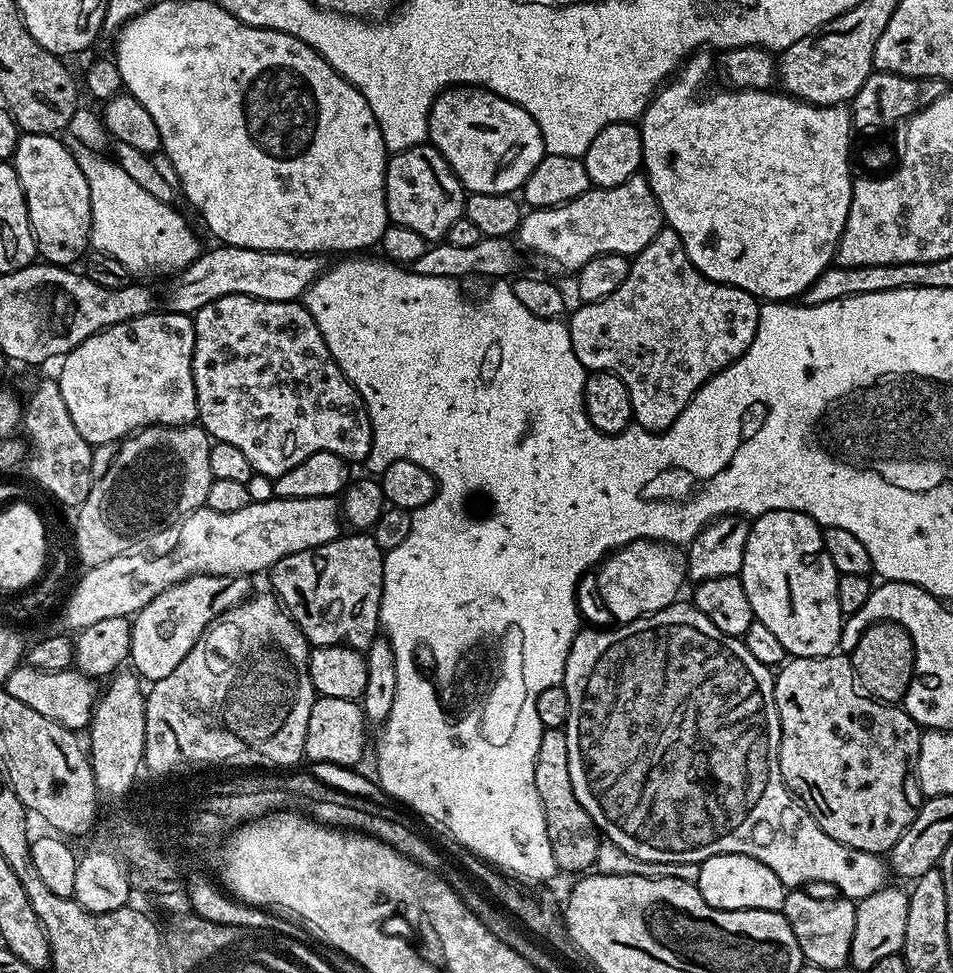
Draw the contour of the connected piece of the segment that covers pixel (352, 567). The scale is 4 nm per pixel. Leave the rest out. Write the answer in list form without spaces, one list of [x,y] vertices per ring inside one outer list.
[[[342,534],[317,548],[282,558],[270,569],[271,591],[300,625],[309,645],[342,644],[367,649],[380,628],[380,599],[384,589],[384,557],[371,534]]]

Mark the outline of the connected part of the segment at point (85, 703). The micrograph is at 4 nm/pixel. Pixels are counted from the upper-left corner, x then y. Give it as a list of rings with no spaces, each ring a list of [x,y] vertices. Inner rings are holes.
[[[21,662],[2,682],[2,687],[11,697],[18,698],[23,705],[30,706],[45,718],[53,719],[61,726],[73,730],[87,729],[92,723],[92,709],[98,699],[97,681],[83,672],[69,670],[66,672],[46,672]]]

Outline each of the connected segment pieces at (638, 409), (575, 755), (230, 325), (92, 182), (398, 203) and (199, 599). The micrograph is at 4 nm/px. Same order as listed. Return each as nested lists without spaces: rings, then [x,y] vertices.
[[[667,226],[661,228],[658,235],[641,252],[636,253],[634,259],[629,263],[626,282],[622,282],[622,286],[618,286],[618,290],[614,290],[614,294],[593,304],[581,303],[579,307],[580,309],[572,317],[569,315],[566,320],[570,330],[570,342],[574,346],[574,354],[578,354],[578,362],[582,362],[585,369],[592,372],[612,372],[618,378],[622,378],[622,382],[628,387],[635,423],[648,432],[665,432],[676,421],[678,414],[682,414],[682,410],[686,410],[686,406],[692,401],[699,388],[712,375],[733,364],[744,353],[750,346],[750,342],[754,342],[760,317],[760,304],[757,297],[741,288],[735,288],[729,284],[719,284],[704,277],[694,266],[694,262],[690,262],[686,250],[682,246],[682,238],[678,238],[676,231]]]
[[[677,602],[669,608],[652,612],[649,616],[643,616],[641,620],[631,620],[628,624],[612,627],[616,628],[608,628],[605,632],[598,633],[597,636],[592,632],[587,632],[587,630],[576,633],[574,642],[570,646],[570,654],[564,659],[564,679],[562,681],[562,687],[566,690],[566,698],[570,698],[570,714],[566,725],[566,750],[570,750],[570,786],[574,786],[574,798],[578,798],[582,810],[586,810],[586,814],[590,814],[590,818],[594,818],[596,827],[611,843],[616,844],[622,850],[626,850],[626,854],[630,854],[634,858],[642,858],[642,862],[650,862],[651,864],[699,865],[706,858],[718,854],[742,854],[770,866],[770,870],[774,870],[774,874],[778,874],[778,878],[783,882],[785,889],[800,890],[805,886],[812,886],[808,884],[833,884],[840,891],[837,893],[843,899],[857,902],[865,900],[870,894],[874,894],[885,887],[887,880],[884,879],[889,879],[890,876],[885,861],[875,852],[854,850],[849,844],[843,844],[834,838],[830,838],[830,834],[826,834],[826,830],[822,830],[822,826],[818,826],[818,822],[814,822],[814,818],[804,809],[804,805],[784,785],[784,779],[780,773],[780,712],[776,709],[776,699],[774,698],[774,672],[773,669],[768,668],[762,662],[758,662],[758,658],[754,658],[754,654],[750,654],[750,650],[746,650],[743,639],[722,634],[722,630],[718,630],[718,626],[714,626],[714,622],[710,622],[710,618],[706,618],[706,614],[699,612],[691,603],[683,604],[683,602]]]
[[[223,296],[206,306],[202,306],[194,313],[196,325],[196,337],[194,338],[194,350],[192,351],[192,373],[194,374],[194,386],[196,387],[196,414],[201,428],[208,431],[213,441],[221,440],[230,442],[246,459],[250,461],[253,473],[257,476],[275,478],[286,474],[286,470],[294,470],[298,462],[310,458],[310,454],[319,452],[333,452],[349,462],[367,461],[372,449],[372,423],[368,417],[368,407],[364,405],[364,399],[358,389],[342,374],[338,362],[330,354],[326,342],[322,338],[322,330],[314,322],[314,318],[303,303],[291,300],[290,302],[270,302],[259,300],[253,296]]]
[[[72,140],[70,147],[74,162],[78,162],[78,170],[86,174],[86,186],[90,186],[90,206],[92,207],[90,244],[95,251],[118,258],[118,262],[122,262],[122,266],[126,266],[126,270],[134,274],[140,274],[140,272],[179,274],[186,266],[190,266],[190,262],[200,257],[202,245],[199,238],[192,233],[192,228],[184,221],[183,214],[175,212],[172,204],[164,204],[158,198],[146,194],[146,190],[142,190],[138,182],[131,180],[130,174],[126,174],[126,170],[122,170],[122,166],[118,166],[115,159],[103,160],[105,157],[101,153],[82,146],[82,142],[77,140]]]
[[[431,143],[416,144],[401,152],[393,152],[384,166],[384,201],[388,219],[398,226],[407,226],[430,242],[447,237],[450,225],[464,214],[466,189]]]
[[[191,576],[171,584],[158,594],[132,620],[130,664],[137,676],[148,682],[166,678],[178,667],[178,662],[190,654],[194,642],[223,612],[229,612],[249,599],[249,577],[246,576]]]

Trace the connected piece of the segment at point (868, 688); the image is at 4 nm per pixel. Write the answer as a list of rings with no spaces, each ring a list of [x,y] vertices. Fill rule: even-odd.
[[[880,621],[864,631],[858,644],[850,650],[849,660],[854,666],[861,689],[881,703],[898,704],[908,692],[915,672],[916,653],[909,632],[898,623]]]

